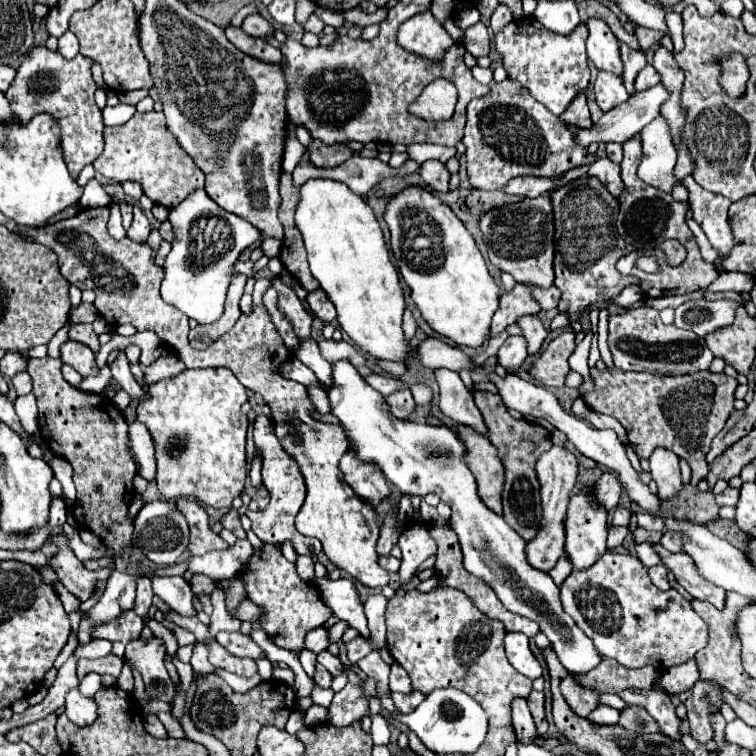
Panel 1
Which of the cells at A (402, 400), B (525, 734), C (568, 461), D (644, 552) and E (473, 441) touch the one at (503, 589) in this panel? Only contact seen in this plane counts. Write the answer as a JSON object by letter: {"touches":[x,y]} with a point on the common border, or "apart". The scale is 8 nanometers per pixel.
{"A":{"touches":[391,411]},"B":"apart","C":{"touches":[531,564]},"D":"apart","E":{"touches":[472,472]}}

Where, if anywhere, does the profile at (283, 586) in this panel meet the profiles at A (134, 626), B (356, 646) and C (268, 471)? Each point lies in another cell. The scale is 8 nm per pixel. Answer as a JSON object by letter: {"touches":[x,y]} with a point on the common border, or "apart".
{"A":"apart","B":"apart","C":{"touches":[272,541]}}

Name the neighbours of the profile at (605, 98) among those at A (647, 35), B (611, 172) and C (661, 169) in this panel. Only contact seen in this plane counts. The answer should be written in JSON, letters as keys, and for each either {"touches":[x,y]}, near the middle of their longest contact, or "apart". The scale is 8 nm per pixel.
{"A":"apart","B":"apart","C":"apart"}

